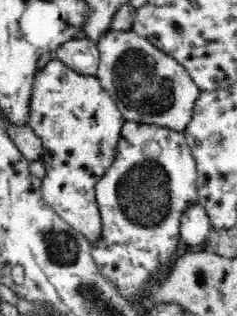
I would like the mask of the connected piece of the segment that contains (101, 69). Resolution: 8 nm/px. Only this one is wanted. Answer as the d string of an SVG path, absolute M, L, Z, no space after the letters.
M110 28L99 36L96 45L100 54L96 77L115 101L125 121L178 132L186 129L200 92L183 66L132 30Z

